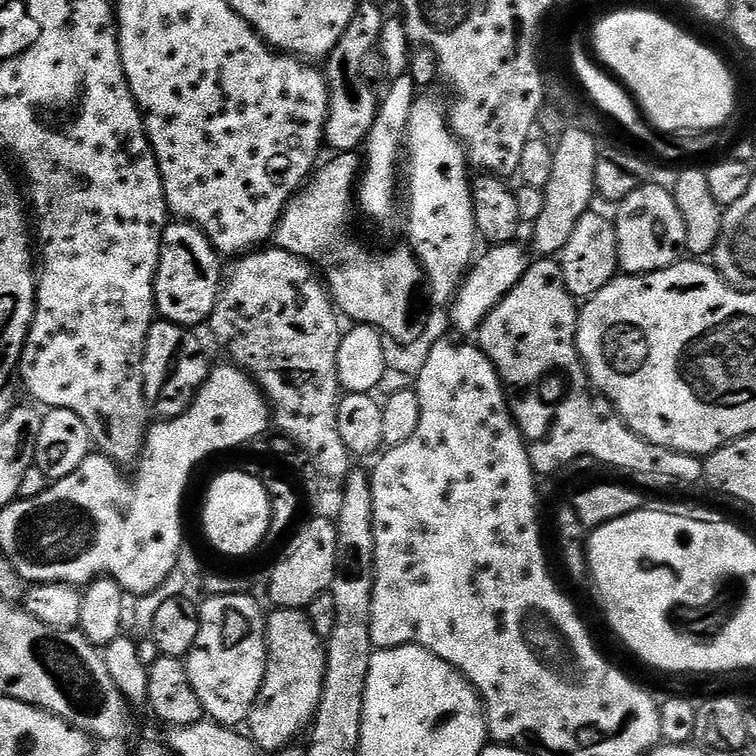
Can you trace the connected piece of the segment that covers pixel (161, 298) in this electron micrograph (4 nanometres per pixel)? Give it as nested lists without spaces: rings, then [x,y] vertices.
[[[172,222],[164,230],[160,243],[160,265],[156,271],[156,310],[163,319],[180,324],[184,328],[195,329],[196,324],[211,321],[216,300],[220,297],[222,276],[220,280],[220,263],[222,257],[216,247],[206,238],[201,228],[187,222]]]

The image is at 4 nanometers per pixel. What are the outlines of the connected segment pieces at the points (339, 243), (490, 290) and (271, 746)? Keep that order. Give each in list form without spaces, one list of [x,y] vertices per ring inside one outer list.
[[[338,152],[331,158],[333,160],[325,159],[318,170],[313,171],[310,179],[292,197],[292,201],[280,215],[274,237],[275,247],[285,248],[305,262],[317,260],[324,267],[323,279],[337,309],[345,317],[348,315],[353,325],[368,324],[371,328],[378,329],[389,341],[412,344],[424,328],[424,308],[420,305],[420,291],[423,288],[425,291],[426,288],[424,269],[420,267],[412,249],[407,246],[392,248],[389,252],[371,252],[366,245],[348,237],[348,231],[352,228],[352,208],[354,212],[354,197],[358,192],[362,160],[356,152]]]
[[[520,242],[497,244],[489,247],[487,249],[489,252],[484,257],[481,255],[468,269],[451,301],[451,304],[453,303],[452,324],[464,335],[461,337],[471,337],[468,336],[471,332],[472,335],[479,333],[481,326],[484,325],[484,319],[496,309],[498,302],[502,302],[502,298],[506,298],[510,289],[526,274],[530,257],[528,257],[529,249],[525,248],[520,245]]]
[[[298,608],[269,611],[264,637],[268,639],[266,674],[247,718],[246,732],[261,753],[279,754],[295,741],[295,736],[303,737],[316,718],[326,678],[326,644],[314,634],[307,611]]]

